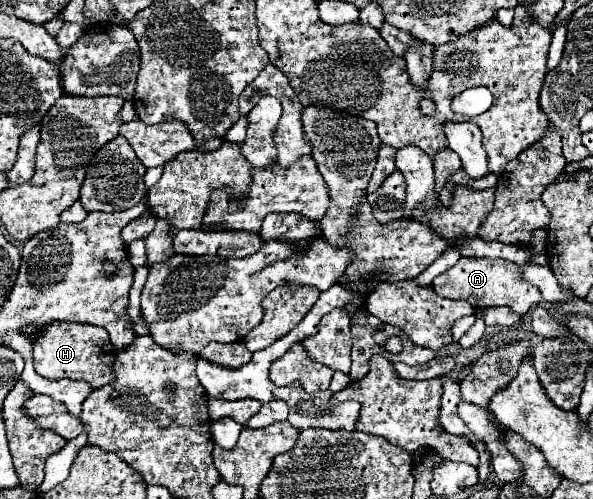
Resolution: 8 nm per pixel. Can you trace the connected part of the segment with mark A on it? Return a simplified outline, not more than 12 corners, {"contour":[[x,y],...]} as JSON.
{"contour":[[461,257],[433,280],[447,299],[521,317],[543,301],[507,259]]}

